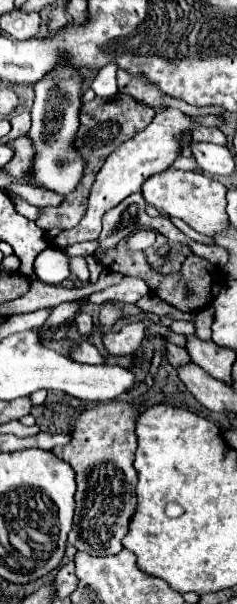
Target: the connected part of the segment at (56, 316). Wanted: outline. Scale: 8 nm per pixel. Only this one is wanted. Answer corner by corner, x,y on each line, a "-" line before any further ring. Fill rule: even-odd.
73,301
73,303
61,303
61,305
53,307
51,315
47,317
47,321
45,321
41,327
35,327
35,331
39,331
39,335
41,335
41,333
45,333
45,331
49,331
49,329
55,329
55,327
63,325
65,321
73,319
81,307
83,307
83,303
81,303
81,301

